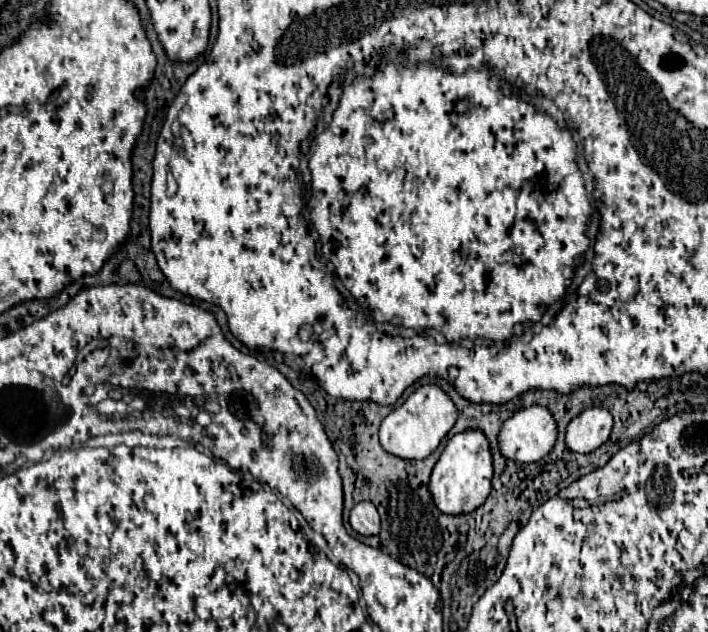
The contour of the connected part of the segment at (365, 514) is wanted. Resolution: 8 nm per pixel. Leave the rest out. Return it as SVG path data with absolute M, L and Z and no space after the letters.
M361 501L351 509L349 515L349 523L351 527L359 533L359 535L377 535L379 533L379 513L375 509L375 505L371 501Z

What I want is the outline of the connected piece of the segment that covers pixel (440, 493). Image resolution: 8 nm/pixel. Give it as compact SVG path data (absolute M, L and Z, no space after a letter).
M465 431L457 433L445 445L439 461L433 467L429 479L429 493L433 497L435 507L445 515L463 515L481 507L491 491L491 453L489 441L481 431Z

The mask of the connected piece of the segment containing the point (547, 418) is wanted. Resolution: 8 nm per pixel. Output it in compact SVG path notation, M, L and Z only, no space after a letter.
M531 405L513 413L499 431L499 451L515 463L535 463L549 455L557 439L551 413L541 405Z

